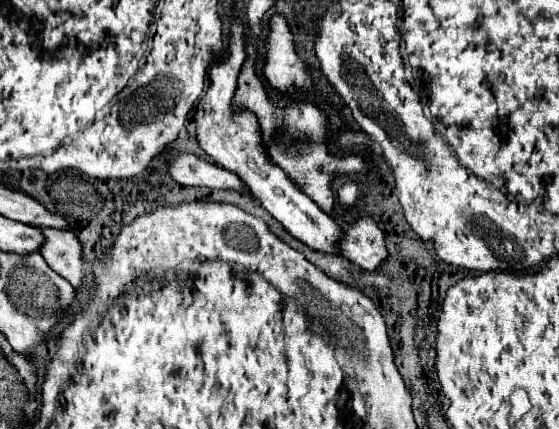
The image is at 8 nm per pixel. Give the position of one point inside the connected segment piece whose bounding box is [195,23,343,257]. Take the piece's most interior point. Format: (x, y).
(231, 138)

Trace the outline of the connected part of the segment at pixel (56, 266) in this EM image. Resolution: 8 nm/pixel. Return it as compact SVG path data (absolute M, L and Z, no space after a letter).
M43 229L45 245L41 247L41 255L47 259L49 267L63 275L75 289L83 285L85 269L83 269L83 243L71 231Z

